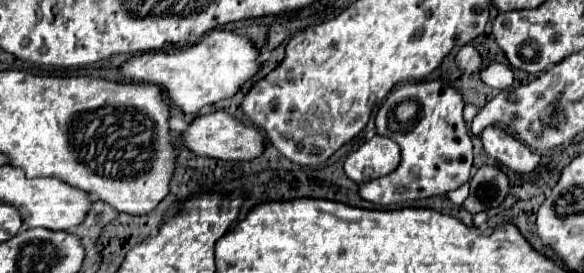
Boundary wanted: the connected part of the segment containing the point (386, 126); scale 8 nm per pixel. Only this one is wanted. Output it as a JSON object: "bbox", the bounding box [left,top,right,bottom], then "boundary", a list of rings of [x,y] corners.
{"bbox":[359,80,473,206],"boundary":[[[439,80],[403,84],[395,88],[379,106],[375,124],[377,134],[389,136],[399,144],[401,162],[391,174],[363,184],[359,190],[361,198],[373,204],[389,206],[405,200],[447,194],[469,180],[473,144],[463,122],[463,98],[455,88]]]}

